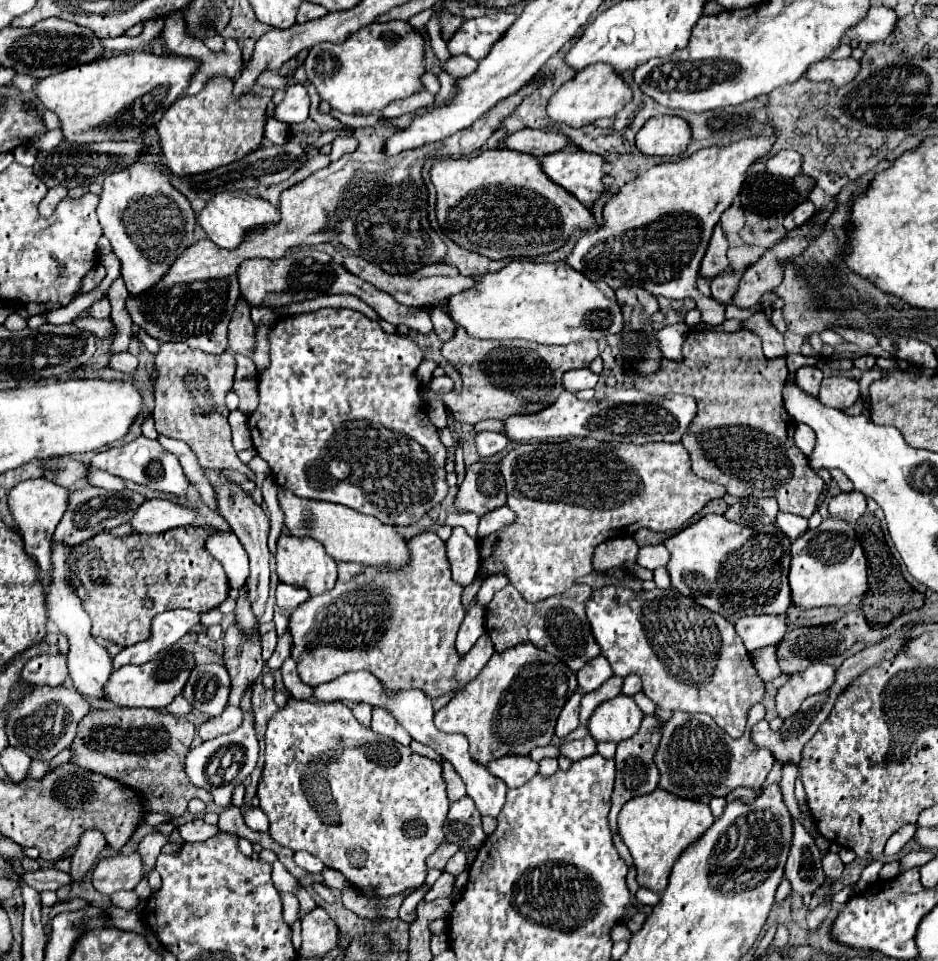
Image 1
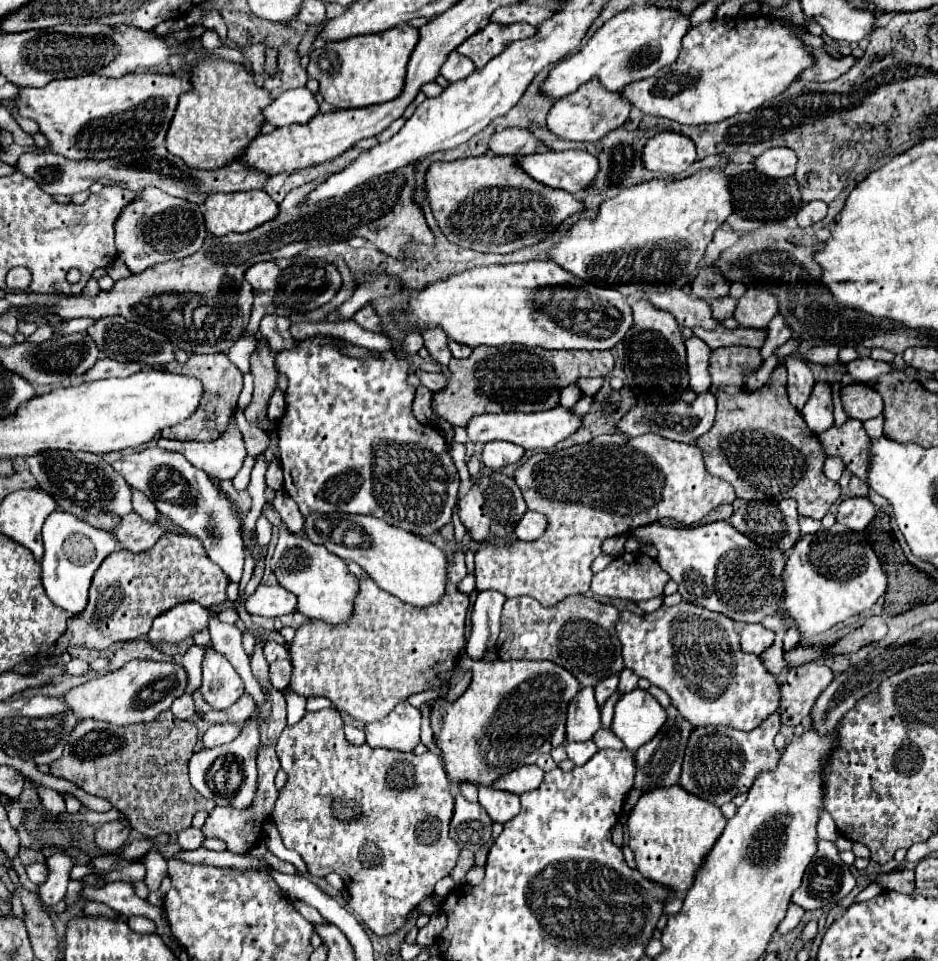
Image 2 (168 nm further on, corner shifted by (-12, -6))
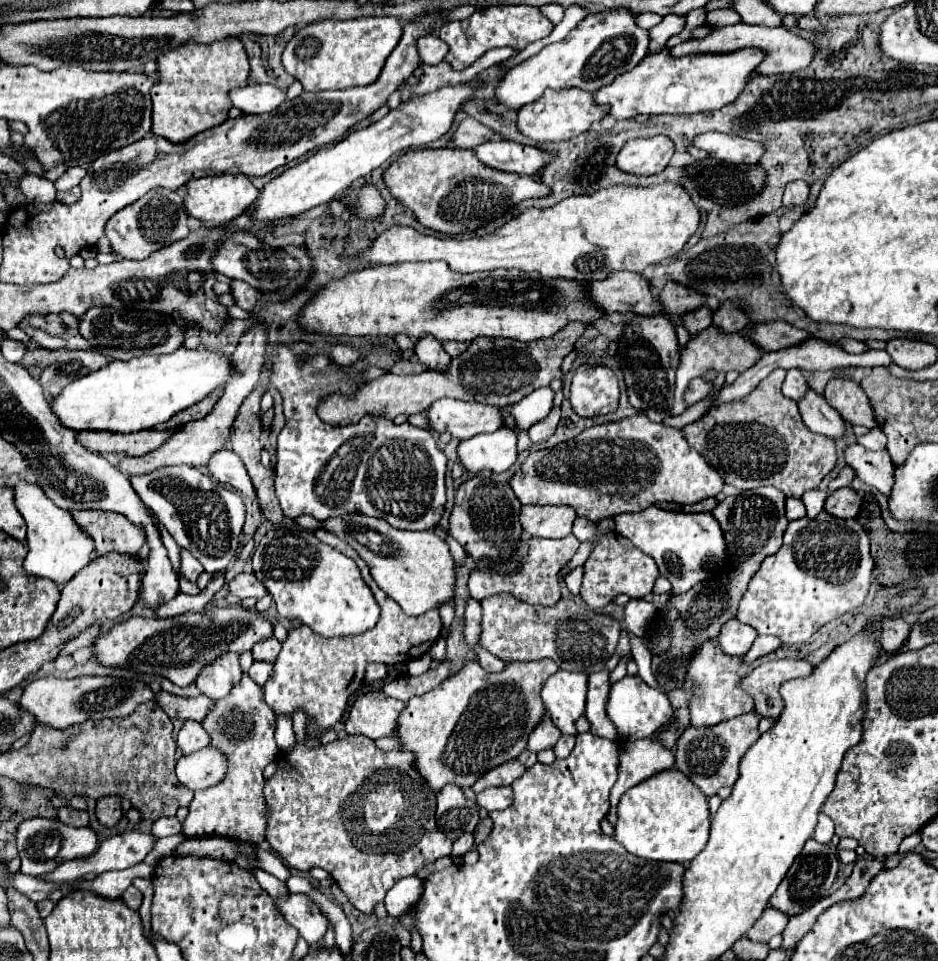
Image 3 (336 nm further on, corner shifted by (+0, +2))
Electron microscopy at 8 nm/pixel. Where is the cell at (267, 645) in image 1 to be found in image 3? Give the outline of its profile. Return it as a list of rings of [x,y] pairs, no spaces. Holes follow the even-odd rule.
[[[268,638],[266,642],[258,642],[258,646],[254,646],[252,654],[254,660],[262,660],[262,662],[274,662],[278,658],[280,652],[280,642],[276,638]]]

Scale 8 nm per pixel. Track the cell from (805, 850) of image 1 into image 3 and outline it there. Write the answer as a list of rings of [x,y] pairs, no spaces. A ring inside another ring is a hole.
[[[810,838],[804,846],[804,850],[796,856],[794,864],[790,866],[786,878],[780,882],[774,896],[770,896],[770,906],[784,912],[786,916],[798,916],[810,906],[814,906],[820,898],[826,896],[828,888],[832,886],[836,872],[838,872],[838,848],[834,844],[820,844],[814,838]]]

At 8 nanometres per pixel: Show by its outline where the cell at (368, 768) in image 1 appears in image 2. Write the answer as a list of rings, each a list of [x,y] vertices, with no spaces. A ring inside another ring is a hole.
[[[326,708],[326,710],[318,710],[318,712],[306,712],[306,716],[298,724],[286,726],[282,736],[278,738],[276,752],[278,752],[282,770],[288,774],[288,782],[280,790],[280,796],[276,800],[276,818],[274,818],[274,812],[272,812],[272,820],[274,820],[274,824],[280,830],[284,846],[290,848],[290,850],[296,850],[302,856],[302,860],[306,862],[308,872],[312,876],[326,876],[330,872],[340,874],[344,884],[346,884],[346,890],[352,896],[350,898],[350,908],[362,920],[362,924],[366,928],[370,928],[374,934],[380,934],[380,936],[398,932],[404,926],[404,922],[408,920],[408,916],[412,914],[412,910],[424,898],[434,894],[436,882],[450,874],[450,870],[456,866],[456,860],[458,860],[458,854],[460,854],[460,848],[452,842],[452,838],[448,834],[448,826],[450,826],[450,820],[452,820],[452,814],[454,814],[454,796],[450,792],[450,780],[446,776],[442,760],[436,754],[432,754],[432,752],[416,756],[412,752],[406,754],[406,752],[398,752],[398,750],[390,750],[390,748],[370,748],[368,744],[364,744],[364,746],[350,744],[346,740],[344,732],[342,732],[342,716],[340,716],[340,712],[336,708]]]

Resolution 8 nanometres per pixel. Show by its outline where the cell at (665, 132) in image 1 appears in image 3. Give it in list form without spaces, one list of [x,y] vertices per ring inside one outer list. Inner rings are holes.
[[[666,136],[628,140],[618,152],[616,168],[628,174],[658,174],[674,154],[674,144]]]

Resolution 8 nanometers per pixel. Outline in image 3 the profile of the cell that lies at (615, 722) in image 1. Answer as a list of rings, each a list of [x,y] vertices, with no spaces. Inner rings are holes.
[[[624,676],[622,680],[614,682],[606,710],[608,710],[610,720],[618,728],[620,740],[654,736],[664,724],[668,724],[668,720],[674,714],[670,702],[668,702],[668,696],[658,688],[650,688],[640,676]]]

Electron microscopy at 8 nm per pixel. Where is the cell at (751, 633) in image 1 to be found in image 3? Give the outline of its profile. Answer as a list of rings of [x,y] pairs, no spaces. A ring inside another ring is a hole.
[[[734,618],[722,626],[718,644],[720,644],[720,650],[728,656],[744,656],[750,650],[756,636],[758,636],[758,632],[752,626],[742,624]]]

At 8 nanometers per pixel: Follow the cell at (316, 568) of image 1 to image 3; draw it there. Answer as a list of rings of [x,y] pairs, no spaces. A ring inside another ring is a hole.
[[[296,526],[296,534],[272,530],[252,554],[252,570],[276,602],[280,618],[300,620],[318,636],[350,636],[374,628],[380,606],[360,576],[356,562],[332,546],[318,542],[312,530]]]

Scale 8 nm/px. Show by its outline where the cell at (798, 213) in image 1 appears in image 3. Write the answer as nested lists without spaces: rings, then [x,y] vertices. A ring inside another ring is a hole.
[[[794,180],[794,182],[790,182],[790,186],[786,186],[782,204],[784,206],[796,206],[796,204],[806,202],[806,198],[808,198],[808,182]]]

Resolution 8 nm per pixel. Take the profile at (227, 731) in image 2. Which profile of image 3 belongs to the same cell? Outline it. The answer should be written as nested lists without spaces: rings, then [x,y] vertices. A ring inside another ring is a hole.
[[[184,722],[176,736],[176,746],[182,754],[194,754],[196,750],[204,748],[210,738],[206,738],[206,730],[202,730],[200,722]]]

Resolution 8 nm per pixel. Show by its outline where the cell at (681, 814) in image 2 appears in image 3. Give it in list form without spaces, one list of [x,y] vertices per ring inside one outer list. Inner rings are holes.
[[[666,770],[630,788],[618,804],[614,838],[634,856],[662,862],[692,862],[708,842],[708,798],[678,770]]]

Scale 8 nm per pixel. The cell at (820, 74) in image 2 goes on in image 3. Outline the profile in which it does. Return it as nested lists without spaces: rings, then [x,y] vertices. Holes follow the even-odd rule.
[[[744,22],[732,24],[732,26],[722,26],[722,28],[712,28],[712,32],[704,38],[698,40],[686,40],[674,48],[670,48],[670,56],[686,56],[686,54],[726,54],[726,52],[736,52],[744,48],[756,48],[764,52],[764,60],[758,64],[756,74],[782,74],[782,72],[794,72],[800,70],[802,66],[810,64],[810,58],[816,54],[816,48],[806,42],[804,38],[784,30],[782,26],[778,28],[768,28],[768,26],[750,26]]]

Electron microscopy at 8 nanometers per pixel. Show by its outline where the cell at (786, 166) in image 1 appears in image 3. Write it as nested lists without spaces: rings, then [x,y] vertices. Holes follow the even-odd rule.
[[[704,132],[694,138],[694,146],[706,150],[712,158],[728,164],[756,164],[762,156],[762,144],[722,132]]]

